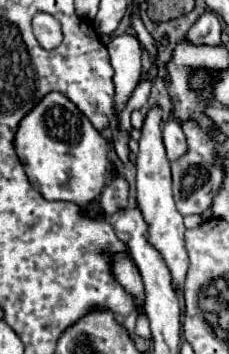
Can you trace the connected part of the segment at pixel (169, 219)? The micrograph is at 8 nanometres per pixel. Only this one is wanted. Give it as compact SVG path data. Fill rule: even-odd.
M154 105L146 119L144 119L144 127L142 127L142 137L140 137L140 151L136 155L136 201L138 207L146 219L146 223L150 225L148 231L148 239L150 243L162 253L172 279L174 279L174 287L178 289L184 283L186 277L186 269L188 269L188 253L186 253L186 245L184 245L184 223L182 223L182 215L178 213L176 205L174 205L174 197L172 197L172 175L170 175L170 161L166 157L164 151L164 141L162 141L162 109L160 105Z

